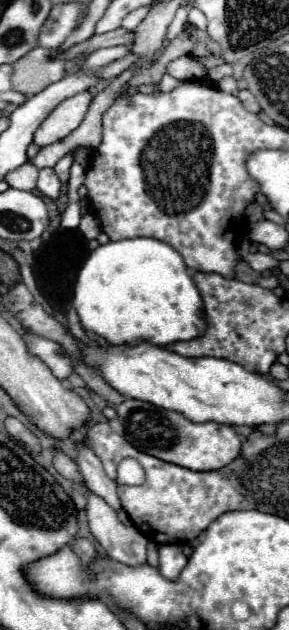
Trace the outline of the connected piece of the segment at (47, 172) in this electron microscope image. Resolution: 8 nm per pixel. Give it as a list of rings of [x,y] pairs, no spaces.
[[[42,168],[40,170],[40,176],[38,176],[38,190],[42,196],[50,198],[50,200],[56,200],[60,196],[60,180],[56,178],[54,170],[52,168]]]

